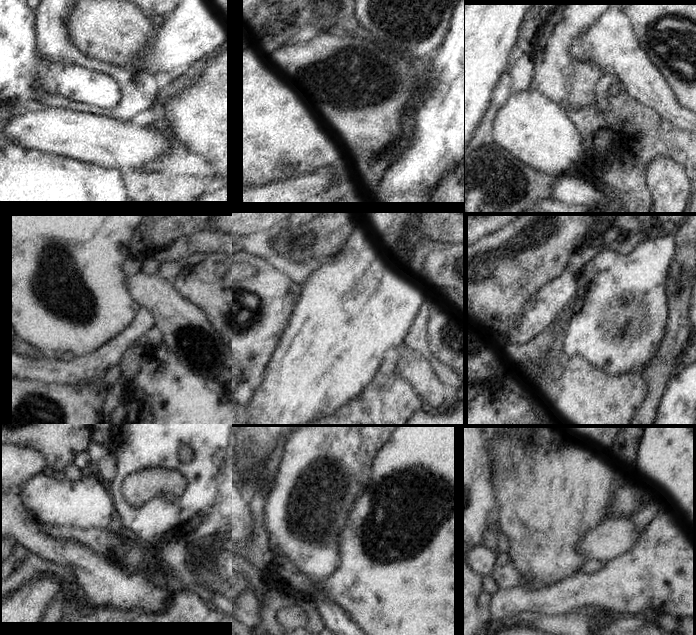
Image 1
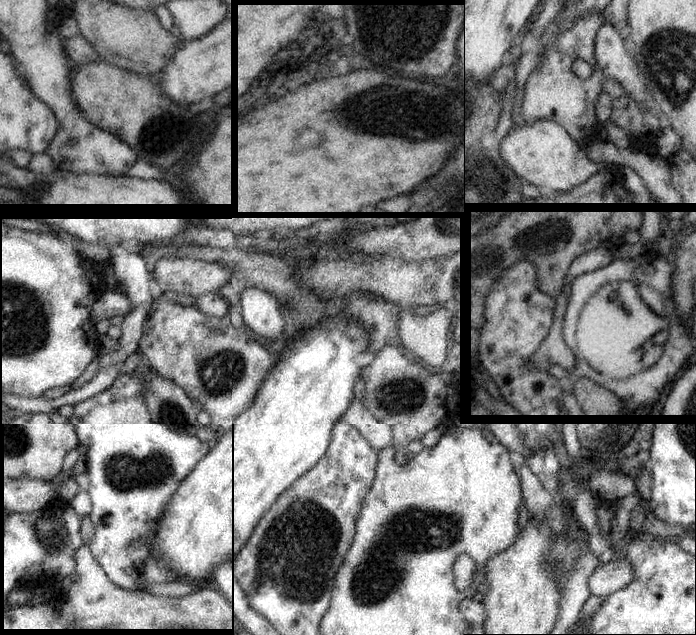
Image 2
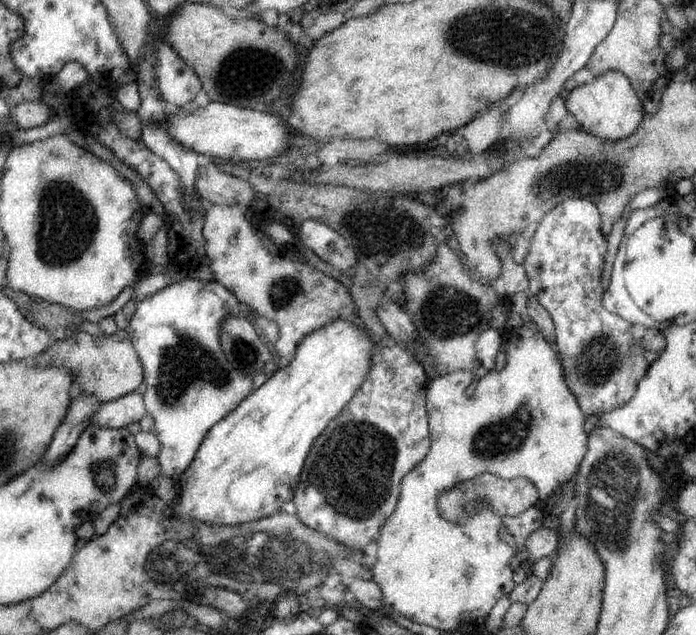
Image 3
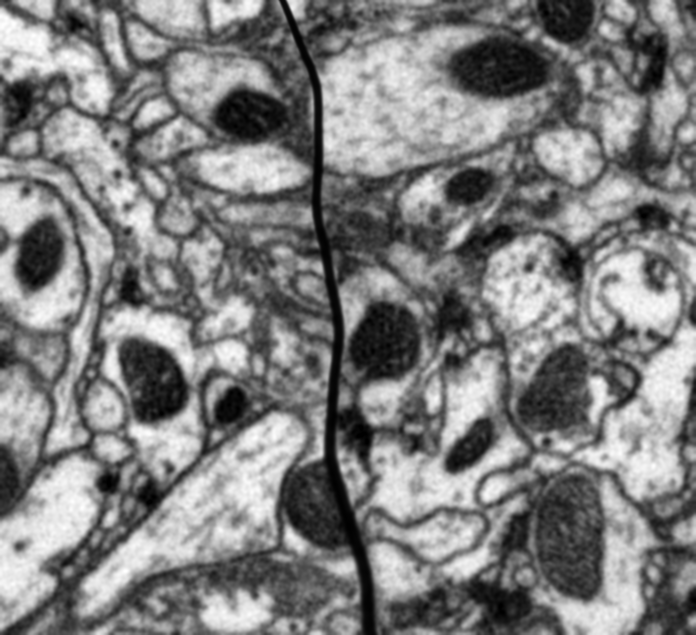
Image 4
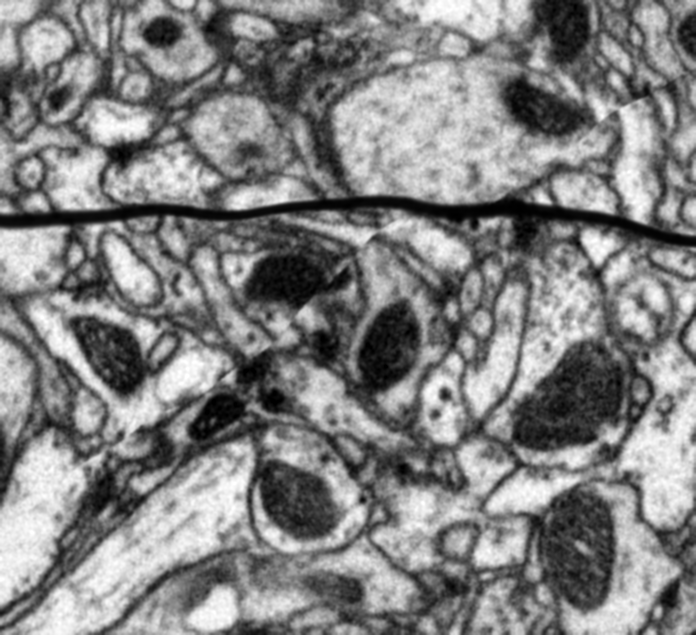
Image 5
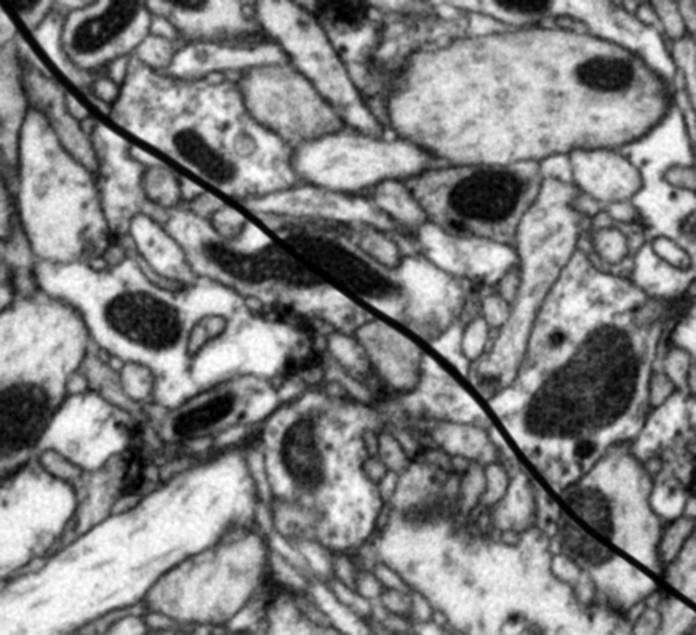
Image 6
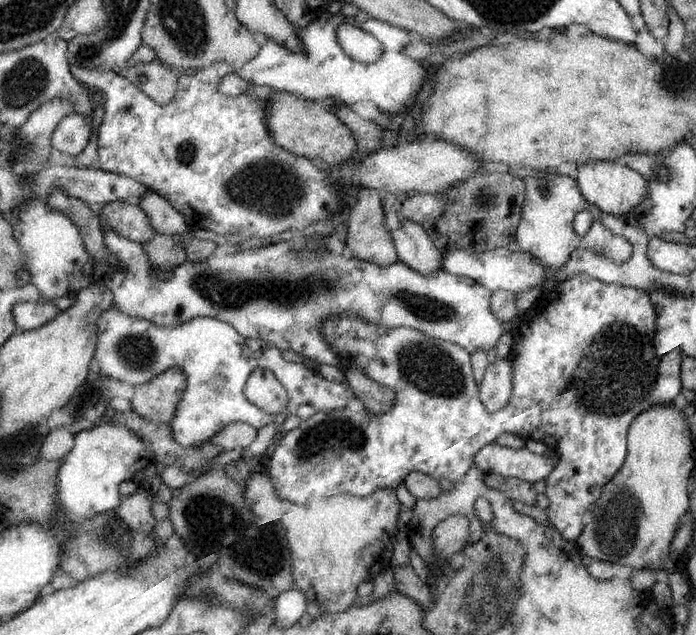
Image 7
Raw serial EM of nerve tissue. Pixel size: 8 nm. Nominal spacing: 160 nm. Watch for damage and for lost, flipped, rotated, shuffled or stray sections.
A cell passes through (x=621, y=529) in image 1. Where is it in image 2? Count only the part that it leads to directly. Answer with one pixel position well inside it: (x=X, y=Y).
(x=617, y=574)

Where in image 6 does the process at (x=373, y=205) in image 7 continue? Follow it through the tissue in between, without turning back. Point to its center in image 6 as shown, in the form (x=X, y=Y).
(x=378, y=245)

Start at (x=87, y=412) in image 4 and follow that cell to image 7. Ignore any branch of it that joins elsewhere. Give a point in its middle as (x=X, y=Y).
(x=157, y=400)

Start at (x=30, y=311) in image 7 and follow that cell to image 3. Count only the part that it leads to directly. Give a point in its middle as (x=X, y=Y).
(x=190, y=385)

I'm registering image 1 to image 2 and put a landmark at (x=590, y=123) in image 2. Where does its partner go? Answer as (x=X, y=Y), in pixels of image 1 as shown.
(x=599, y=107)

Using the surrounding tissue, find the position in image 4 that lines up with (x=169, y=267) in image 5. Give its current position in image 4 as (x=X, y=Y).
(x=197, y=264)

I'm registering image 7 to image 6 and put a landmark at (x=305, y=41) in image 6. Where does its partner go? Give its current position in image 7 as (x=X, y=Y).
(x=293, y=57)

